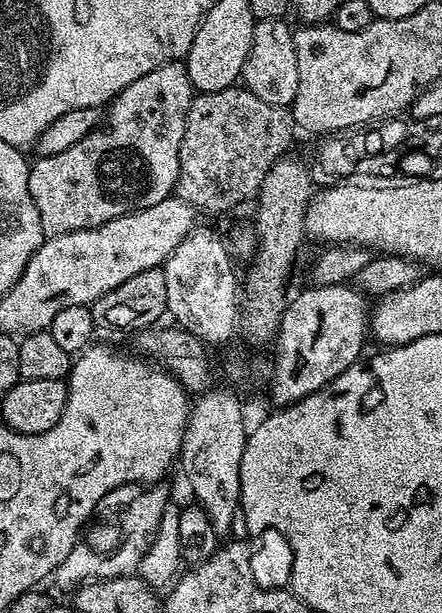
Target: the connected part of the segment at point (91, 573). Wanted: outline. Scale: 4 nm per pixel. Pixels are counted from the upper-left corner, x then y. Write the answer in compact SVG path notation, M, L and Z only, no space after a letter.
M147 484L142 488L132 489L131 492L131 499L124 506L117 507L108 516L107 522L96 521L80 537L73 552L69 552L69 556L65 556L63 563L55 570L53 582L59 586L78 588L88 582L105 578L126 578L138 571L145 552L149 552L157 536L157 528L161 524L165 508L169 505L169 498L163 484Z

